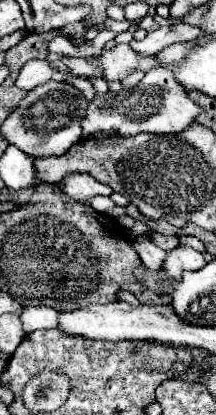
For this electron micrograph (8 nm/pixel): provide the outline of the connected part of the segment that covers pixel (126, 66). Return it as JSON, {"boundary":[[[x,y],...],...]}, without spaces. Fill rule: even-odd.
{"boundary":[[[119,44],[111,50],[103,50],[101,54],[93,56],[89,60],[93,66],[99,68],[101,76],[111,82],[111,80],[123,80],[127,74],[133,74],[137,70],[151,70],[155,66],[155,58],[151,56],[135,56],[135,52],[131,52],[129,44]]]}

